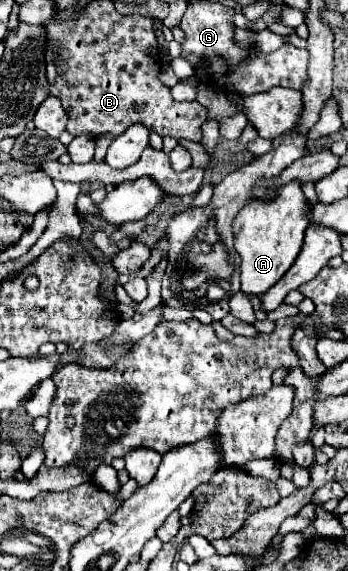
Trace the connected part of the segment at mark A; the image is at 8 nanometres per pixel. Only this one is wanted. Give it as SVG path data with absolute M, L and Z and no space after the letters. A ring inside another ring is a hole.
M296 180L282 186L278 190L278 198L270 202L252 200L248 206L244 206L238 212L236 222L232 222L232 232L234 232L234 248L242 260L240 290L244 294L260 296L268 292L294 264L304 242L304 232L308 228L308 212L310 212L310 204L302 194L300 182Z

